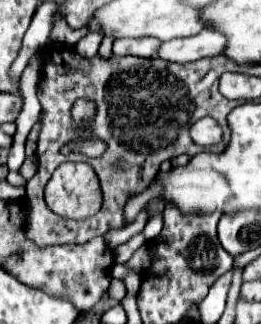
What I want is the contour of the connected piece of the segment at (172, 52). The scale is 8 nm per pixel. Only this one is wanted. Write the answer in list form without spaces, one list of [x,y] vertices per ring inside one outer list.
[[[203,29],[191,37],[163,41],[157,55],[159,59],[165,59],[165,61],[189,63],[203,57],[215,57],[223,49],[223,43],[225,43],[223,35],[219,35],[217,31]]]

